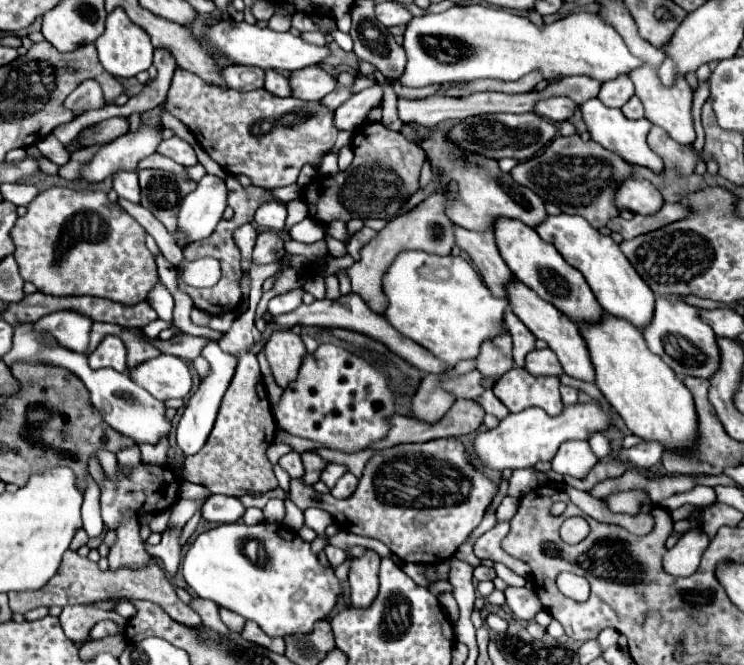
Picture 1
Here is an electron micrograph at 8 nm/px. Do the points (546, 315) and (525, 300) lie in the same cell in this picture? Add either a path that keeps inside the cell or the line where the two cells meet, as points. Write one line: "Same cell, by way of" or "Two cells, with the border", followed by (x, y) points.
Same cell, by way of (524, 305)

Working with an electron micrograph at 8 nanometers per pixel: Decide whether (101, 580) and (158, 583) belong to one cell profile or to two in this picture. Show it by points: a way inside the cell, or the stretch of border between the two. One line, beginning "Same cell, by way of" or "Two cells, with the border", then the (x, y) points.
Same cell, by way of (143, 579)

